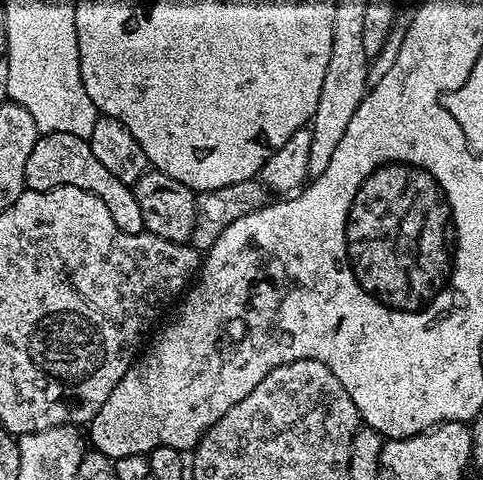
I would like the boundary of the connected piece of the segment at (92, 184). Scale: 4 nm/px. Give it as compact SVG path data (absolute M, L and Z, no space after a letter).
M46 132L37 135L34 150L30 150L30 158L26 158L26 174L24 183L31 191L45 192L60 186L78 186L78 190L86 190L94 194L94 198L102 198L106 210L110 210L110 218L114 218L114 226L126 234L138 234L144 231L142 210L138 206L135 191L124 184L98 158L94 158L94 150L90 150L87 140L74 134Z

